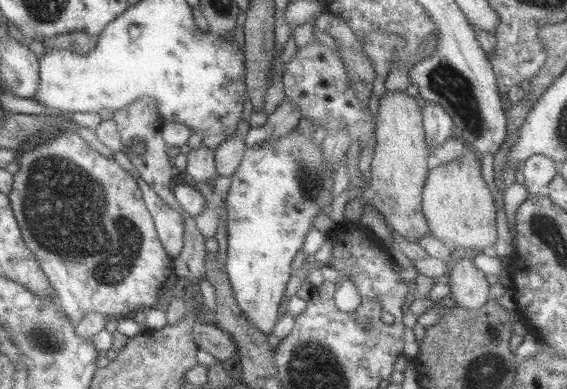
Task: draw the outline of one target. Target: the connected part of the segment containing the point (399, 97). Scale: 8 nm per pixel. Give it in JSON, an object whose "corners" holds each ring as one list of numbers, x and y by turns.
{"corners":[[385,91,378,98,378,114,374,119,375,145,370,163,371,183,364,187,359,200,359,204,376,208,395,232,417,244,421,236,430,235,420,205,429,170,429,149,424,141,421,109,406,91]]}

